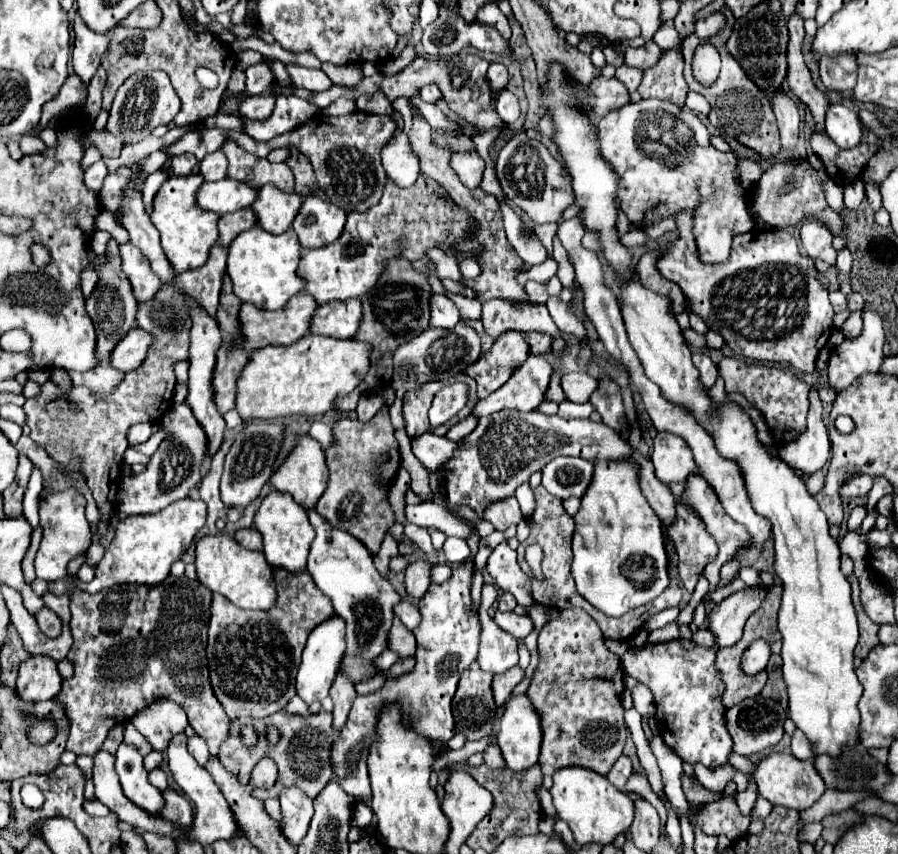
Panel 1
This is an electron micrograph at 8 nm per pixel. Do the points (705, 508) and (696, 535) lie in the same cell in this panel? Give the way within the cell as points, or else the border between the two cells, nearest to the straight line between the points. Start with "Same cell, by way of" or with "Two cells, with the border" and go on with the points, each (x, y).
Two cells, with the border (680, 502), (684, 506), (690, 507), (700, 517), (703, 527), (706, 527), (707, 533), (716, 541), (718, 553)

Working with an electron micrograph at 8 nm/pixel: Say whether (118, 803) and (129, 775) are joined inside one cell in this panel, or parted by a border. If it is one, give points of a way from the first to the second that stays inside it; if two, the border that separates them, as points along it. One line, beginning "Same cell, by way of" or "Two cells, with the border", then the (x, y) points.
Two cells, with the border (115, 755), (115, 769), (126, 798), (131, 800), (136, 806), (139, 806), (139, 809), (146, 810), (150, 816), (161, 815)

